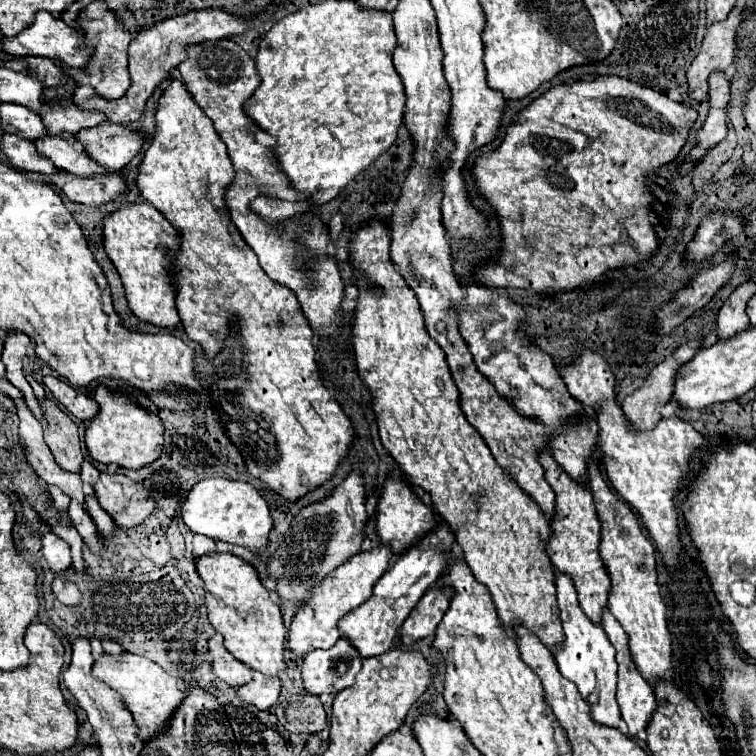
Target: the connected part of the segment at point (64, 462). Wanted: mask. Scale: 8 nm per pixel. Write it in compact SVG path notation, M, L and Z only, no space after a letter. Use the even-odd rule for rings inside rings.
M52 400L40 404L40 408L48 420L48 430L44 432L44 440L54 454L54 460L62 470L80 472L84 456L80 450L78 426Z

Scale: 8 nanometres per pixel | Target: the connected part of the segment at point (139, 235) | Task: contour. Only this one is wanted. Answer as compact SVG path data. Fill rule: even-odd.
M134 202L106 216L102 220L102 230L104 250L120 274L126 290L126 300L134 316L156 326L176 326L180 318L174 304L174 290L166 278L166 260L178 246L178 234L174 226L148 202Z

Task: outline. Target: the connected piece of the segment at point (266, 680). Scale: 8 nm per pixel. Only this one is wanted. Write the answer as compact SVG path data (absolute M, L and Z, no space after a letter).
M254 672L254 678L236 690L238 698L254 704L258 710L268 710L276 704L280 694L280 680Z

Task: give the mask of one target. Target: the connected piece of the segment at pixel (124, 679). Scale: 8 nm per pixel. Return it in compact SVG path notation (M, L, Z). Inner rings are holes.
M104 652L94 668L92 668L92 676L104 684L108 684L112 690L116 690L126 708L130 710L134 724L138 726L138 736L142 740L150 740L154 734L162 732L166 726L166 720L170 718L170 714L176 710L176 706L182 702L184 694L182 694L182 682L168 674L166 670L162 670L158 664L154 664L152 660L138 656L138 654L130 654L130 652L122 652L120 660L114 660L112 654Z

